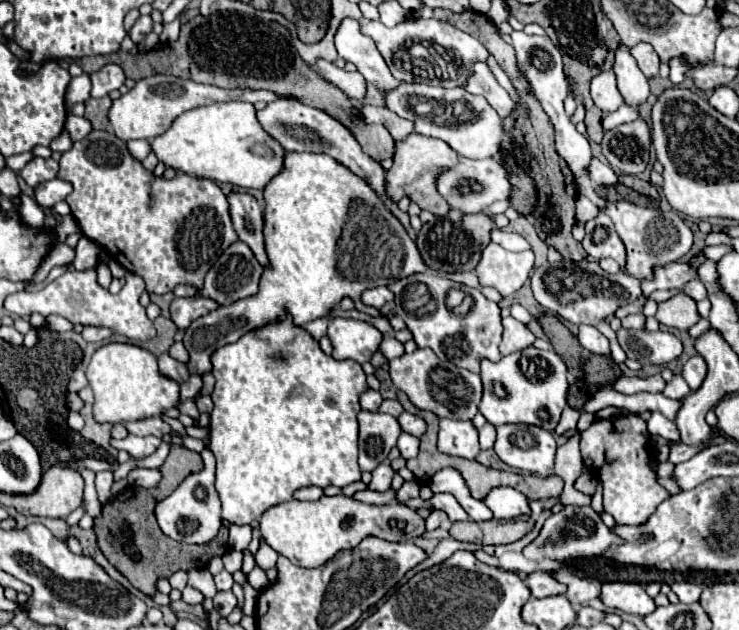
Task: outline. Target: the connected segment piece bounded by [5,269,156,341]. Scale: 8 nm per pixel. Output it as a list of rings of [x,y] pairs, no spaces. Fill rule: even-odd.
[[[73,269],[73,271],[63,273],[59,279],[51,281],[43,289],[37,287],[37,289],[27,289],[27,291],[9,295],[5,299],[5,309],[19,317],[29,317],[31,313],[41,313],[47,317],[51,313],[57,313],[57,315],[69,319],[73,325],[75,323],[103,325],[103,327],[113,329],[119,335],[125,335],[129,340],[152,339],[156,335],[153,321],[149,321],[149,317],[145,315],[145,307],[139,305],[139,295],[145,291],[145,281],[135,273],[127,273],[125,279],[127,279],[125,287],[117,295],[111,295],[107,289],[97,285],[95,269],[91,269],[91,271],[75,271]]]

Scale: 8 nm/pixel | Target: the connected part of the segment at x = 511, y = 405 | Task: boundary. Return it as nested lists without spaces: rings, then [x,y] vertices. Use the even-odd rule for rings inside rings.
[[[527,347],[523,351],[509,353],[501,357],[499,361],[481,361],[481,381],[483,381],[483,399],[479,403],[479,411],[483,417],[499,427],[505,423],[529,423],[529,425],[539,425],[547,431],[553,431],[559,423],[561,411],[567,405],[567,367],[561,361],[561,357],[555,351],[541,351],[535,347]],[[493,383],[501,383],[507,391],[505,399],[499,399],[493,393]],[[545,409],[549,413],[549,419],[543,421],[539,419],[539,411]]]

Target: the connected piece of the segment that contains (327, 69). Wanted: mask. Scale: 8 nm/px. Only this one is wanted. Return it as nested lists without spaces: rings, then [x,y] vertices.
[[[317,59],[311,65],[313,71],[317,71],[327,83],[333,83],[337,89],[341,89],[349,99],[359,101],[365,95],[365,79],[361,73],[347,73],[345,69],[337,67],[335,63],[329,63],[325,59]]]

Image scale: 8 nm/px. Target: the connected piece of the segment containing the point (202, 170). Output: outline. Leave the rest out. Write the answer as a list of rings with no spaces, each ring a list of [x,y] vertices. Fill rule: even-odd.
[[[241,101],[213,103],[207,107],[197,107],[197,109],[181,113],[163,135],[151,141],[151,151],[161,163],[165,163],[165,167],[187,173],[195,179],[231,183],[243,189],[263,189],[269,183],[269,179],[273,179],[273,175],[281,171],[281,159],[285,155],[283,147],[271,135],[267,135],[257,123],[255,107],[251,103],[241,103]]]

